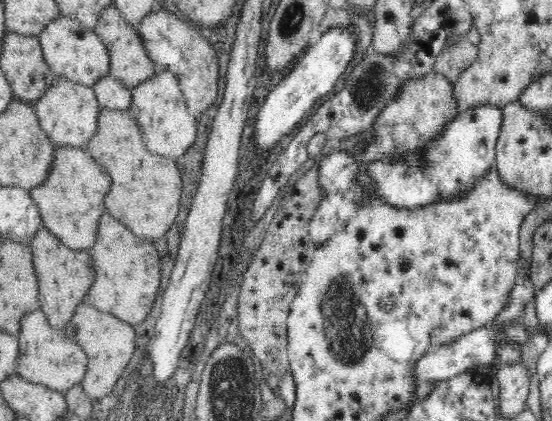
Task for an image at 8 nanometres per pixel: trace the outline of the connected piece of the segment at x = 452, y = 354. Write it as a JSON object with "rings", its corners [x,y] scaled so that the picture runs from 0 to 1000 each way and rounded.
{"rings":[[[880,772],[868,781],[855,784],[853,791],[830,803],[830,808],[815,819],[797,819],[793,827],[779,827],[764,850],[750,865],[750,895],[754,895],[754,903],[795,907],[801,900],[819,898],[819,893],[826,893],[826,888],[833,888],[833,884],[850,884],[857,879],[853,874],[859,874],[859,869],[880,869],[880,874],[889,879],[886,881],[889,891],[893,879],[893,831],[900,824],[897,822],[897,812],[909,800],[911,793],[904,798],[897,784],[889,784],[889,779]]]}

